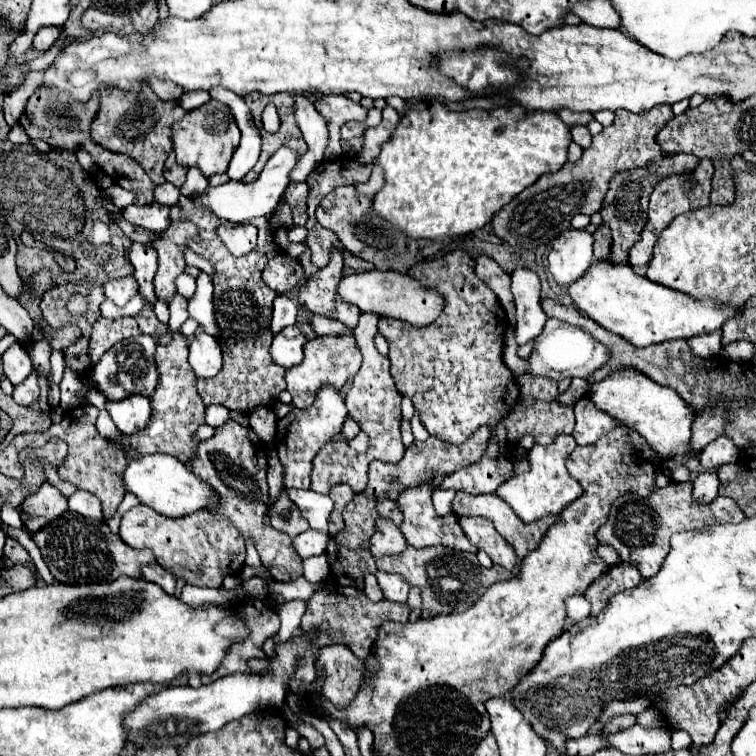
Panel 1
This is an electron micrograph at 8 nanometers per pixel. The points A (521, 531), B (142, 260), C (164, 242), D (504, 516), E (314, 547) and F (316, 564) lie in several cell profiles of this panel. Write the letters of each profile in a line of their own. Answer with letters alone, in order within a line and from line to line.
A D
B
C
E
F

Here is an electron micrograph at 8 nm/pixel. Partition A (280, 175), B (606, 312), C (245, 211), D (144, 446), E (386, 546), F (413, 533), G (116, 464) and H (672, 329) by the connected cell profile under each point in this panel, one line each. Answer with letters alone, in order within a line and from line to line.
A C
B H
D
E
F
G

